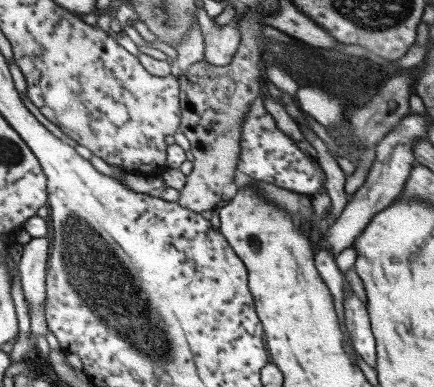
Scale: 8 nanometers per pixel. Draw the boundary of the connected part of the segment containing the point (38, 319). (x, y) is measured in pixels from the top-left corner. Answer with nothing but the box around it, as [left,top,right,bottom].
[17,235,50,337]

